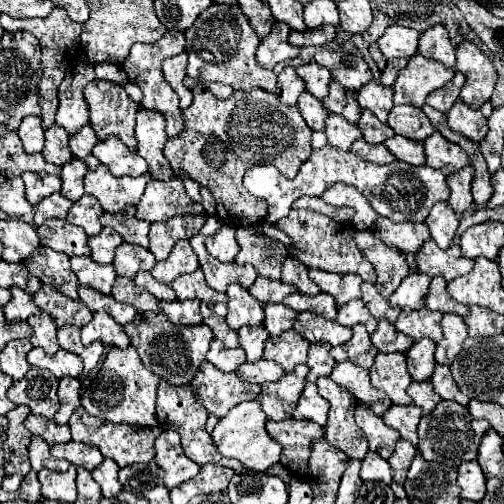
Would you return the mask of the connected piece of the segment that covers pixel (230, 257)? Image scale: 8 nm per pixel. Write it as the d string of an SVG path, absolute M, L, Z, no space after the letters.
M222 226L214 236L206 240L206 248L220 262L234 262L234 256L240 252L240 246L236 242L236 230L230 226Z

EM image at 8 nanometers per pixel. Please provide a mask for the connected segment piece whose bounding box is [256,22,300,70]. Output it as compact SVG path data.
M274 22L272 32L268 34L268 38L264 38L256 50L256 58L262 66L266 68L274 68L278 62L286 62L290 58L296 58L300 48L292 46L288 42L288 34L290 34L290 26L286 22Z

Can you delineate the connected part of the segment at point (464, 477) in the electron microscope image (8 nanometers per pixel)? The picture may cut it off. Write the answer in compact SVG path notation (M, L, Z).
M470 460L470 462L462 462L458 466L458 484L462 488L460 498L464 500L472 500L472 502L480 502L486 490L486 476L478 464L478 460Z

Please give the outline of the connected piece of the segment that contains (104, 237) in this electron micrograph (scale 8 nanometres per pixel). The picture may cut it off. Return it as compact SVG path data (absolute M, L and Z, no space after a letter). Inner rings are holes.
M104 228L100 234L92 236L88 240L90 250L92 250L92 260L98 264L112 264L114 258L114 250L118 244L122 244L122 236L118 232L114 232L112 228Z

